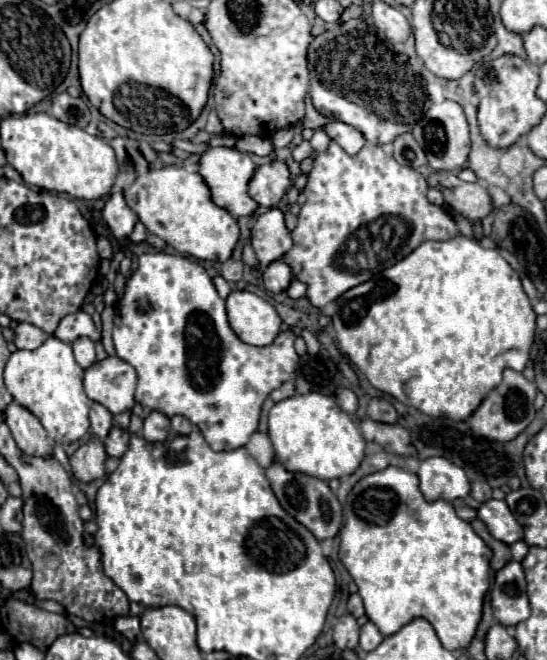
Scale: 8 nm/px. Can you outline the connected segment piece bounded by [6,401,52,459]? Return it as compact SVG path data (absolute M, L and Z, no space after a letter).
M16 401L8 405L6 425L10 427L10 433L22 453L44 459L52 457L52 445L48 441L42 423L28 409L20 407Z

